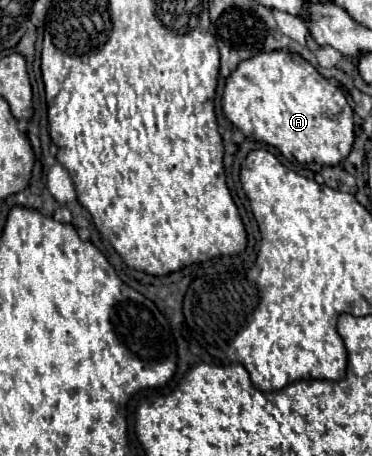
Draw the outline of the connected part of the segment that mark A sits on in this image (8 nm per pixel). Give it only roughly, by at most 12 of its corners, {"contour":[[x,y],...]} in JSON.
{"contour":[[299,53],[241,61],[225,117],[297,163],[337,165],[353,109]]}

